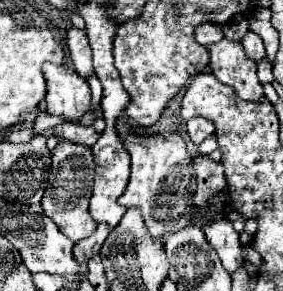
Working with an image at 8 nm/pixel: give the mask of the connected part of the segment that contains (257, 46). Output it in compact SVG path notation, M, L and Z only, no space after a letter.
M249 30L249 32L243 36L241 44L243 44L243 48L245 48L245 52L247 52L249 58L253 58L253 60L261 60L261 58L265 56L263 40L261 40L261 36L257 36L255 32Z

